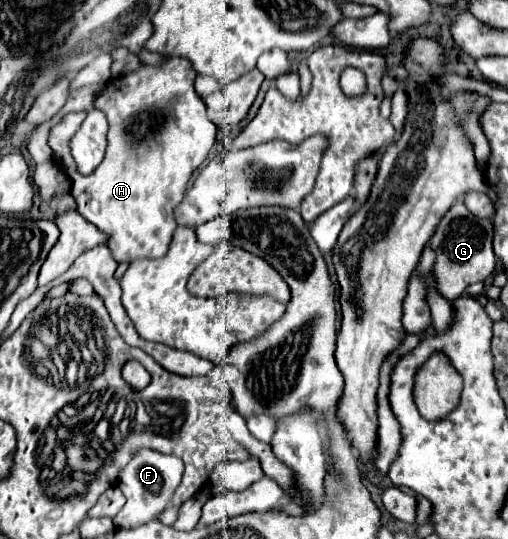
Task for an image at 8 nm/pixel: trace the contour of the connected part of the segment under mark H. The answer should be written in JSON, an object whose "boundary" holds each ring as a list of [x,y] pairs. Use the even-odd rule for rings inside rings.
{"boundary":[[[168,58],[168,64],[142,66],[138,72],[110,80],[106,90],[94,102],[94,108],[102,110],[108,120],[108,148],[100,166],[88,176],[76,170],[74,158],[70,156],[70,138],[78,132],[86,112],[66,114],[62,122],[56,124],[50,132],[50,148],[54,150],[54,158],[64,166],[72,182],[70,194],[78,204],[78,212],[108,236],[106,246],[110,248],[116,262],[132,262],[136,258],[160,258],[168,252],[172,234],[178,226],[174,220],[174,208],[182,202],[192,172],[206,160],[210,148],[216,142],[216,126],[206,118],[206,106],[202,98],[194,92],[194,76],[194,70],[190,72],[182,64],[182,60],[172,62],[172,58]],[[164,86],[170,88],[170,94],[178,94],[172,106],[166,102],[166,110]]]}

